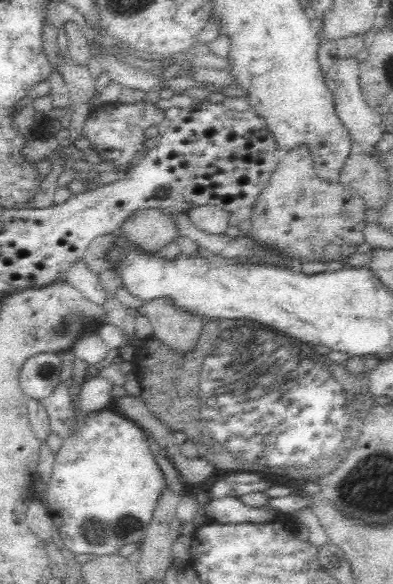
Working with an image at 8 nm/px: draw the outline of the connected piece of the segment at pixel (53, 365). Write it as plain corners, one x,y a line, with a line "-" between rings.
40,353
30,357
20,373
20,388
27,398
43,401
54,393
62,373
59,353

